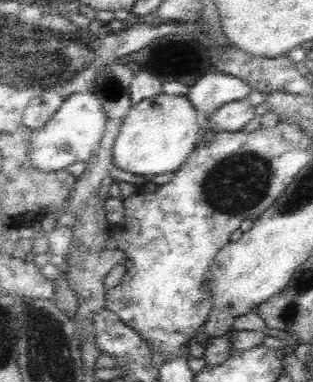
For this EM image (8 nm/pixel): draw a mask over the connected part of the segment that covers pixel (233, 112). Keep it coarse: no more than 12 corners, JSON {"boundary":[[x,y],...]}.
{"boundary":[[247,98],[209,115],[218,131],[243,130],[260,110]]}

